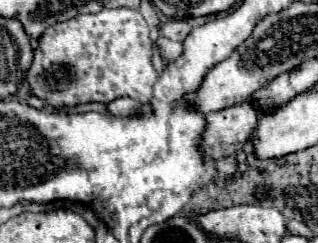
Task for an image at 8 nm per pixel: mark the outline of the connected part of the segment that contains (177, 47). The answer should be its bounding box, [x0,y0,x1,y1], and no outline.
[158,37,184,63]

